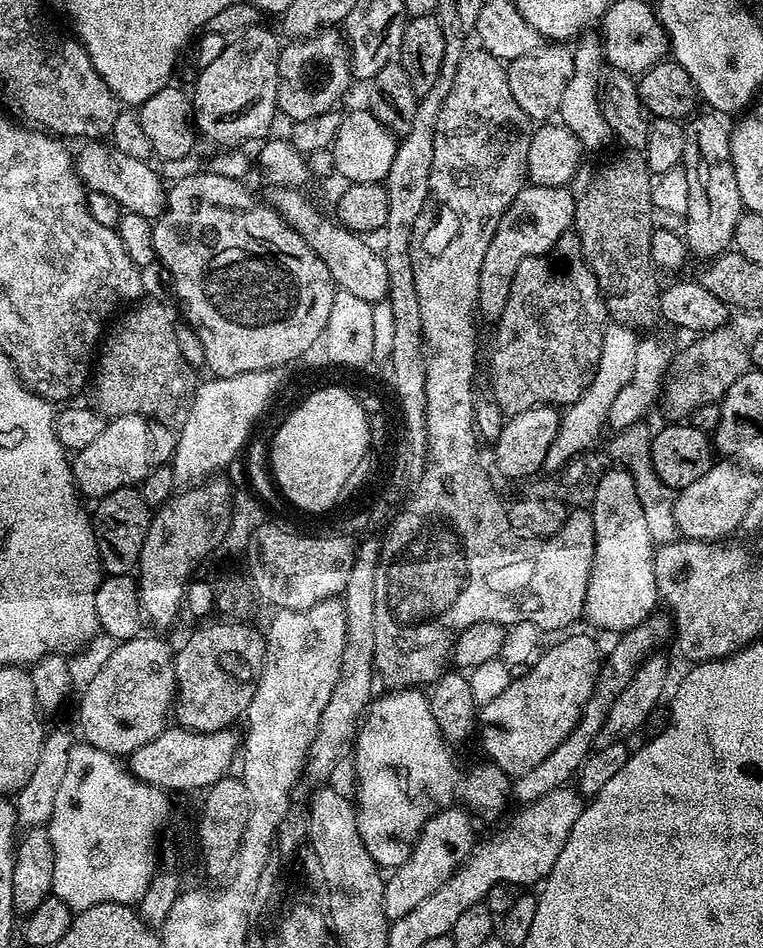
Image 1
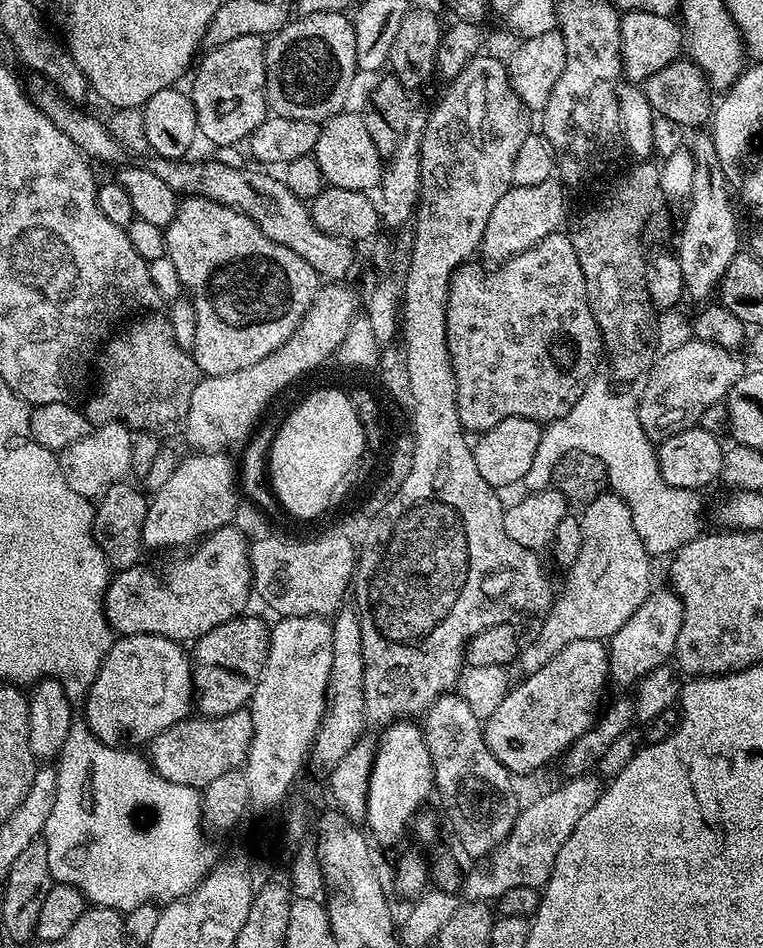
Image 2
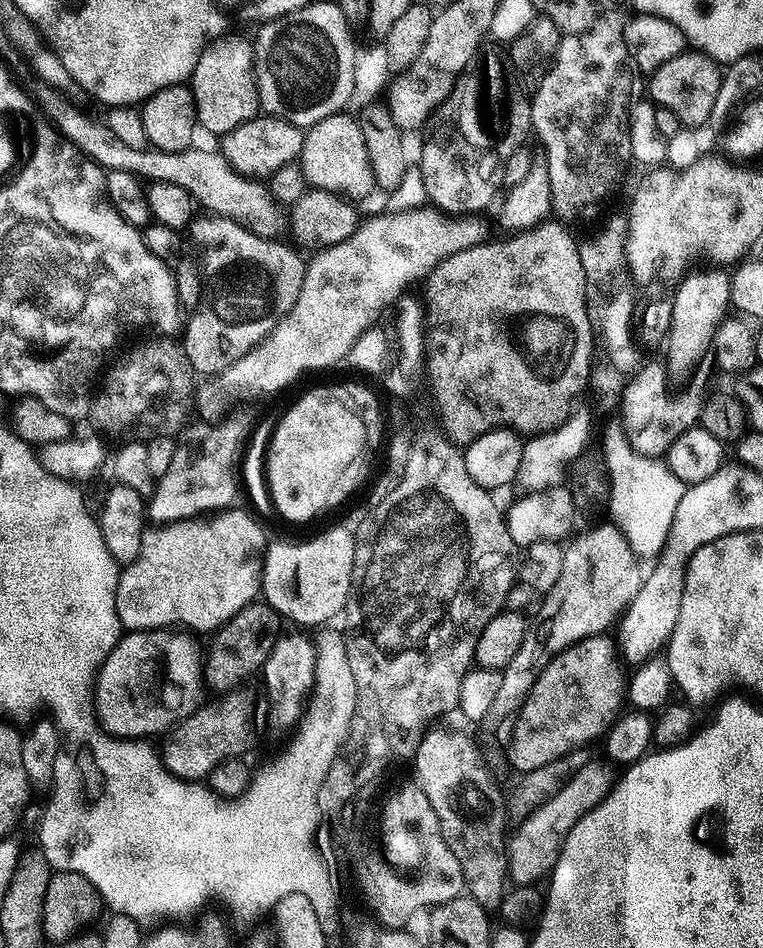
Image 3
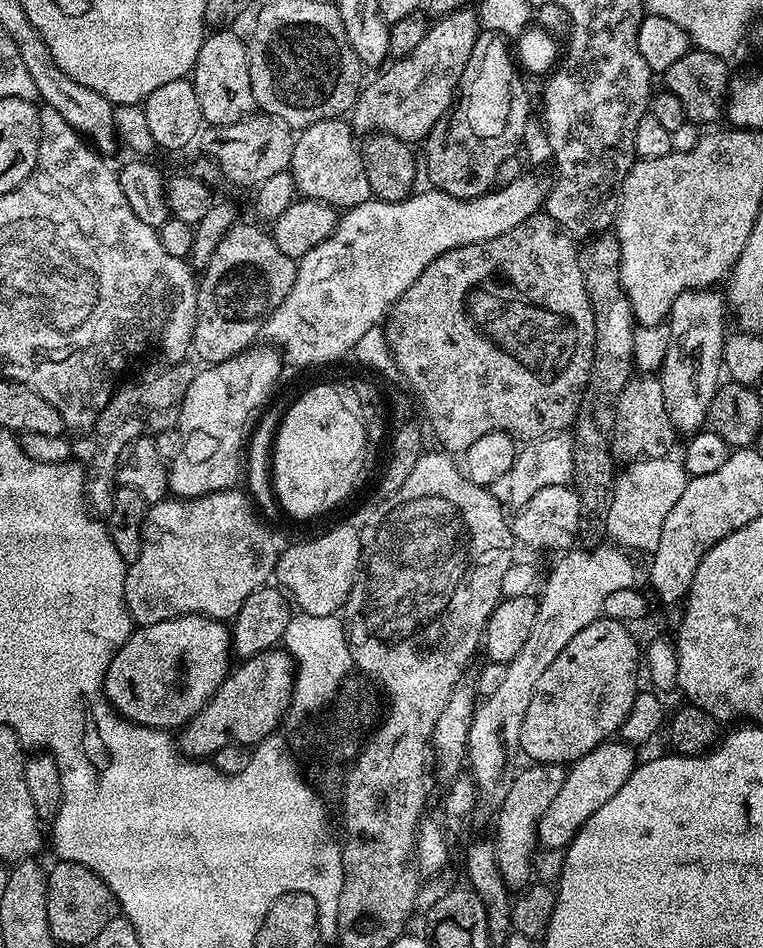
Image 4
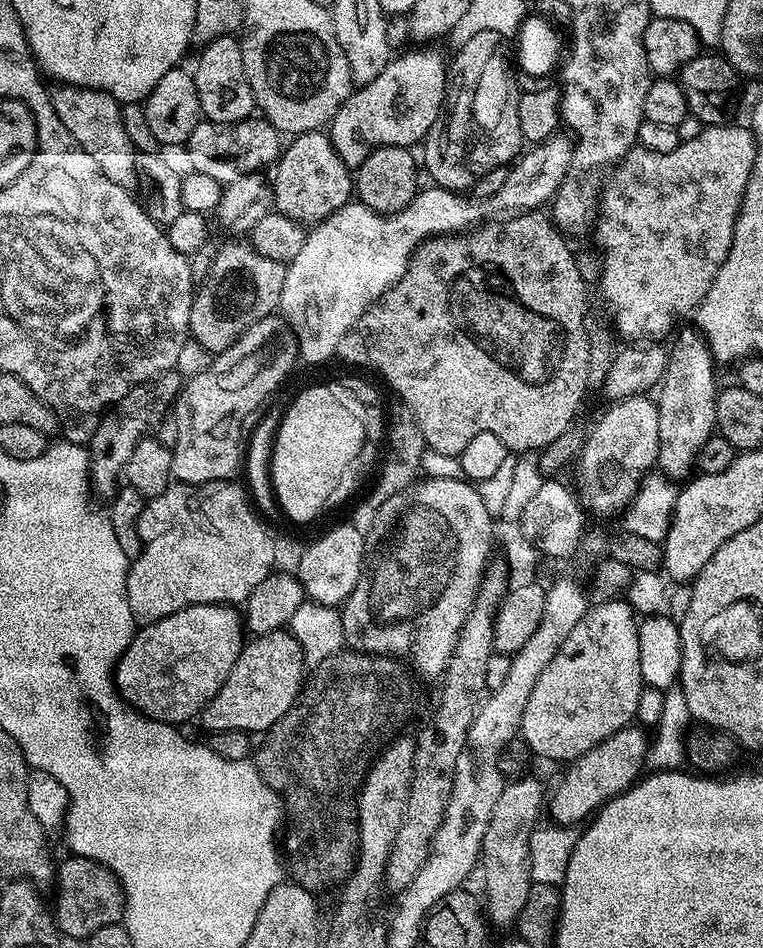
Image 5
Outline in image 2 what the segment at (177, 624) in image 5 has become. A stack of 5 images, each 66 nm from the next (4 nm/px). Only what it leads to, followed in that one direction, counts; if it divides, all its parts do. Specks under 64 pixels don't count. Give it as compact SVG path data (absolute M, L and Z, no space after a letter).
M154 634L120 636L106 654L94 682L88 688L88 695L82 707L84 720L88 723L87 731L102 743L112 748L140 746L136 744L144 743L147 745L155 740L158 734L162 734L162 730L174 726L193 711L192 661L185 645L179 640Z

